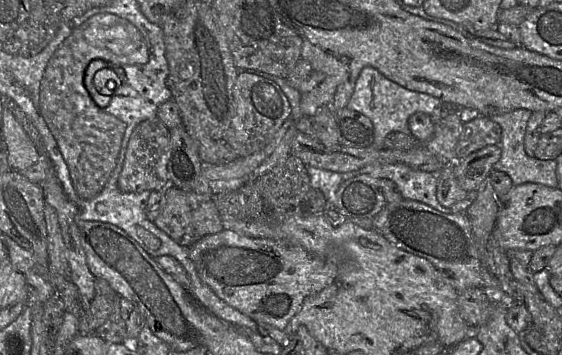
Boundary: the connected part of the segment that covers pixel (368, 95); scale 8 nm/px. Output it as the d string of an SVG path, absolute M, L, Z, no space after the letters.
M367 66L360 72L346 107L371 120L374 127L374 141L371 146L378 150L384 150L385 139L390 133L411 133L408 119L412 114L422 112L431 115L441 104L442 101L439 98L402 87L386 78L375 68Z

